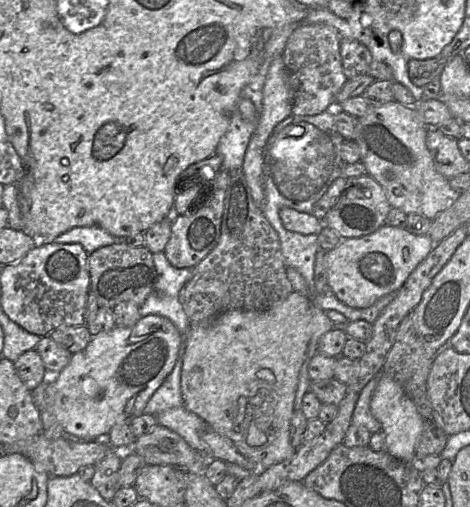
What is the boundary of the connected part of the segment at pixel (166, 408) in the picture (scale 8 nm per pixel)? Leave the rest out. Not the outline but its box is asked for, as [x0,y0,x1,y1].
[143,344,210,460]

